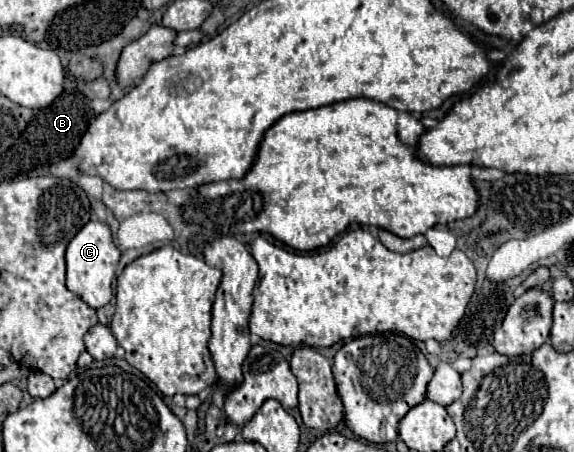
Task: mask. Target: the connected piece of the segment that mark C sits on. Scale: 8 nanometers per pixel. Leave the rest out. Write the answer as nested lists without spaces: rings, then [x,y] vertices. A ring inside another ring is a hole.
[[[89,221],[67,245],[67,287],[77,293],[89,307],[99,309],[111,301],[111,283],[115,279],[115,267],[121,251],[113,243],[111,227],[103,221]]]

